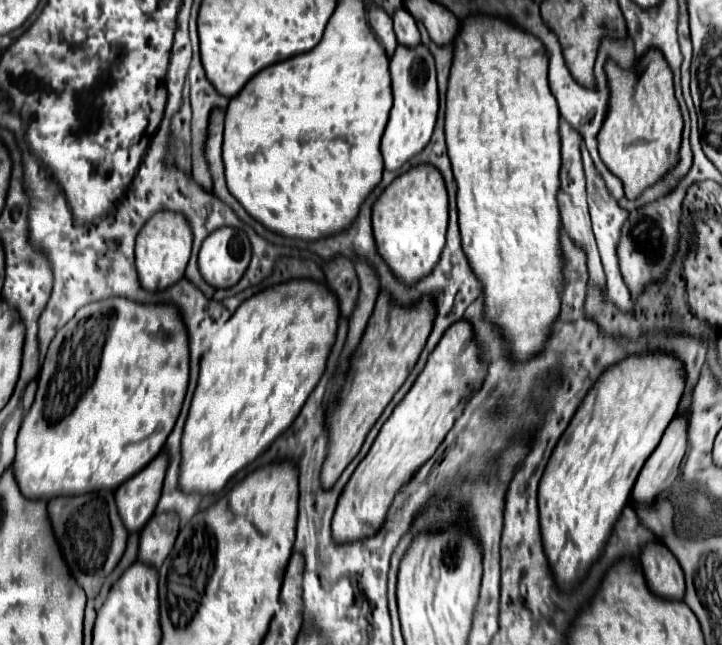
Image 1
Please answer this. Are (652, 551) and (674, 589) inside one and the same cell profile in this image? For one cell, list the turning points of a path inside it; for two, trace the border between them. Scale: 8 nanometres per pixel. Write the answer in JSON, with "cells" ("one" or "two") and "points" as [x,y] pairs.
{"cells":"one","points":[[667,570]]}

